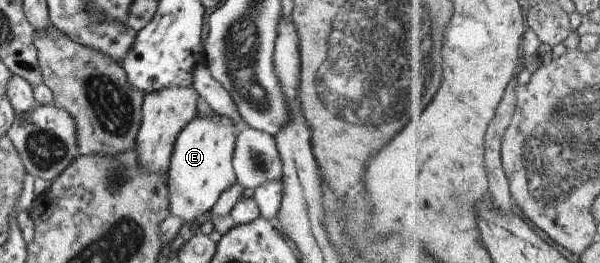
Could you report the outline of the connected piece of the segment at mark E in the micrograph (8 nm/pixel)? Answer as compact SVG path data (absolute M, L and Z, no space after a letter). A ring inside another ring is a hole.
M213 110L206 116L195 115L182 127L166 171L170 215L189 223L197 215L210 211L221 193L236 182L231 160L237 131L228 117Z

